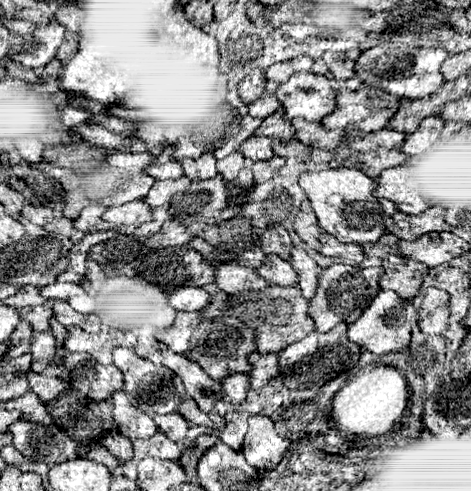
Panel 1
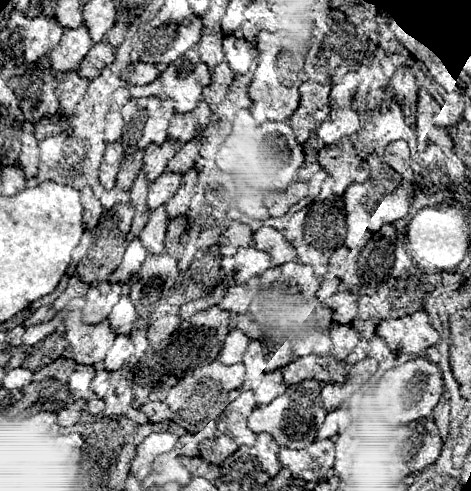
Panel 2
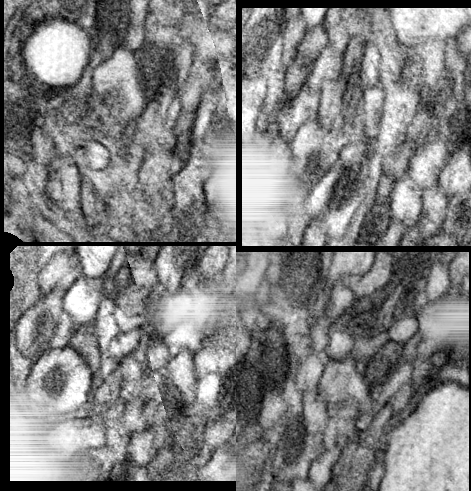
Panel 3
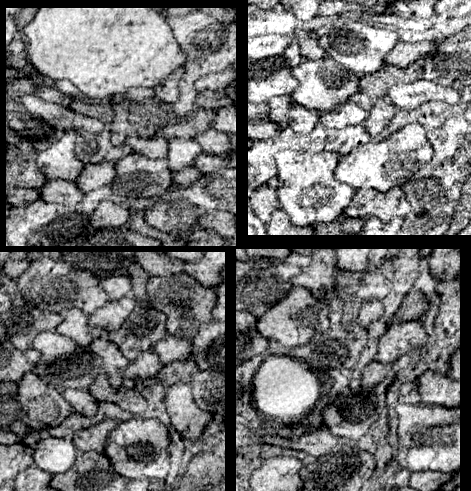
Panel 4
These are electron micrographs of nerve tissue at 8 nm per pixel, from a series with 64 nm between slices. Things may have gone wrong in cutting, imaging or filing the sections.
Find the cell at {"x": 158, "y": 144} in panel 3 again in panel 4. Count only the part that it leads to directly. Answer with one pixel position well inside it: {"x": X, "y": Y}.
{"x": 318, "y": 277}

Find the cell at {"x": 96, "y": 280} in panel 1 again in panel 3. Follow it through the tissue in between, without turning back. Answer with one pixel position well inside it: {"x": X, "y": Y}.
{"x": 252, "y": 319}

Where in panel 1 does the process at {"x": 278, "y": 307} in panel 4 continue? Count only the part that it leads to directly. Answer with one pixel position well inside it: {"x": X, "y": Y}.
{"x": 387, "y": 324}

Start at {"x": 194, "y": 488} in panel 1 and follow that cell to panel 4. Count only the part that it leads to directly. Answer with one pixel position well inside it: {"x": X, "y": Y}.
{"x": 92, "y": 483}

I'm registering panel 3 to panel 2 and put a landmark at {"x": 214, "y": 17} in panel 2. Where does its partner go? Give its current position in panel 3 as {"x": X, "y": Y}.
{"x": 294, "y": 230}

